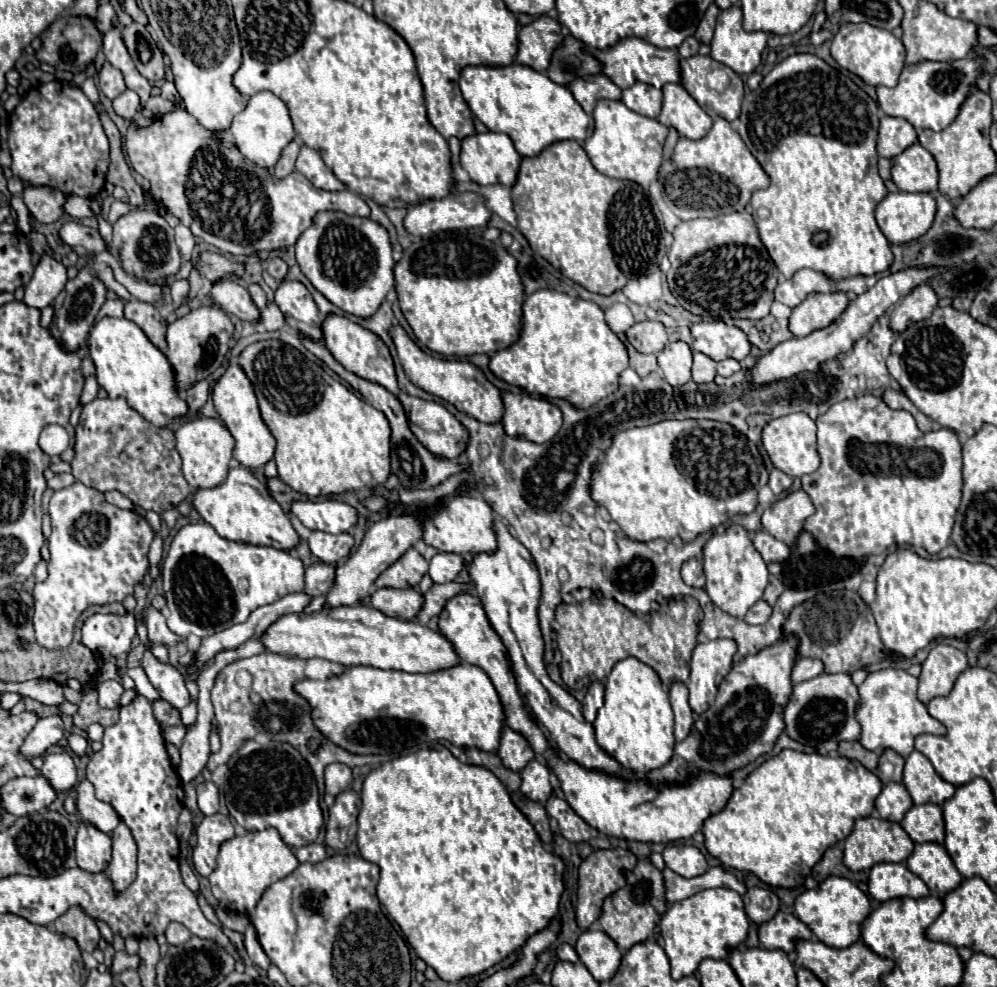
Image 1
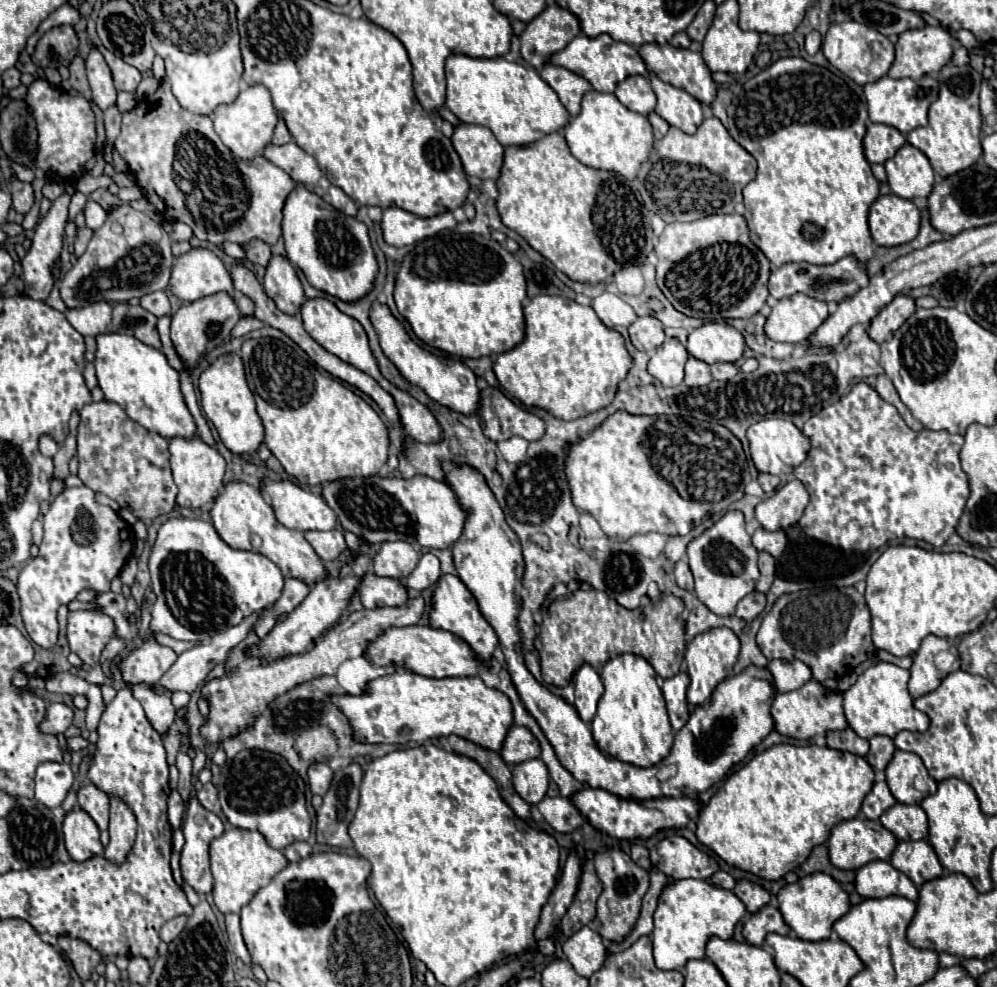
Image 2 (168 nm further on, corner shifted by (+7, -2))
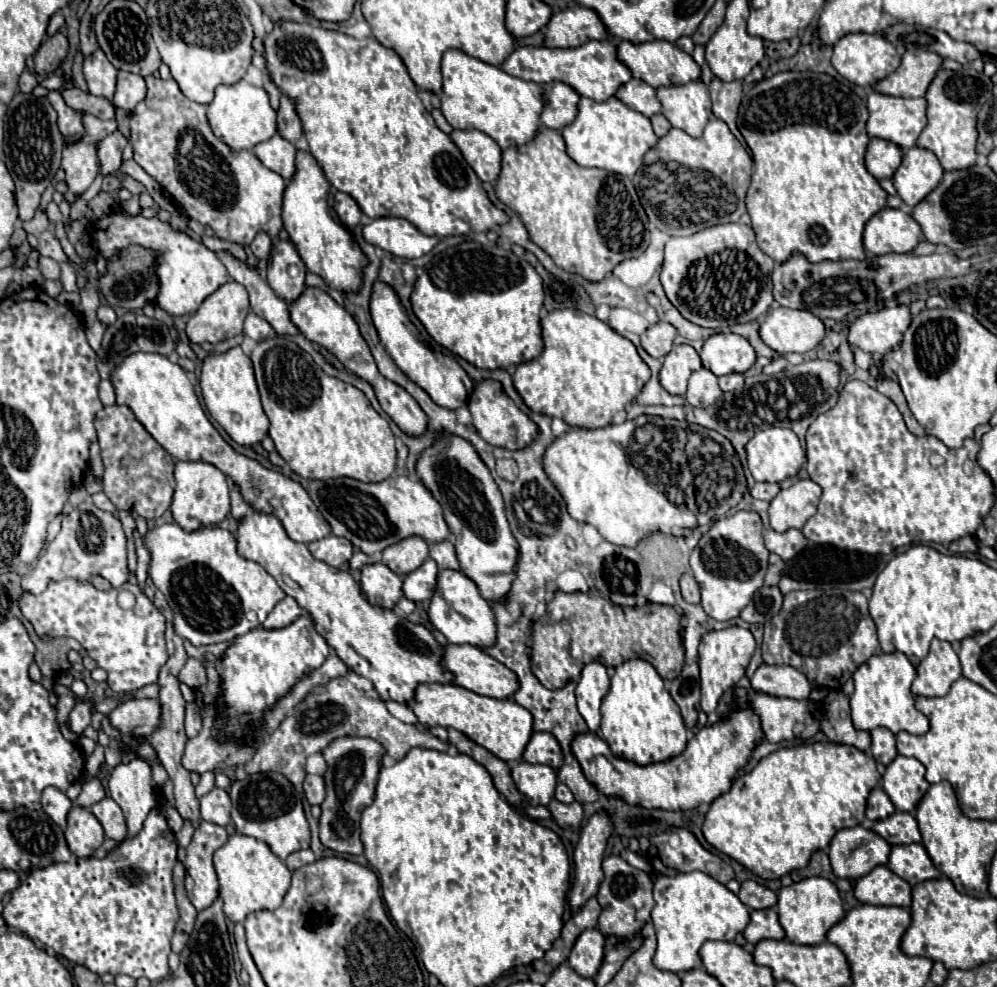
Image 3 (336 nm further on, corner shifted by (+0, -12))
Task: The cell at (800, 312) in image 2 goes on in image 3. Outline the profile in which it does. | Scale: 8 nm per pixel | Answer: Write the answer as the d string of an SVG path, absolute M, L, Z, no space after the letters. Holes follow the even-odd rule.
M776 308L760 324L762 340L776 352L808 352L824 338L824 322L808 310Z

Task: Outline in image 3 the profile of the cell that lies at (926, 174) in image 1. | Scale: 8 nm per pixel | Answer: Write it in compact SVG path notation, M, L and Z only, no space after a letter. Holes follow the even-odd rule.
M912 146L906 150L892 182L904 204L914 208L940 184L942 174L944 170L932 152Z

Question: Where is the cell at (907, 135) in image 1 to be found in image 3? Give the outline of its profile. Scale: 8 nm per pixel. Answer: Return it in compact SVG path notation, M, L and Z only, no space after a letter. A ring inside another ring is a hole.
M870 138L866 150L866 168L874 178L878 180L892 178L900 162L902 162L902 148L898 144L882 138Z

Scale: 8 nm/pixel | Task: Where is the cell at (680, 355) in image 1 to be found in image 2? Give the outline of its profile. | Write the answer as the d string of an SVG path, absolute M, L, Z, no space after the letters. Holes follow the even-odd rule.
M667 338L649 360L649 374L663 386L679 386L683 382L683 366L689 354L677 338Z

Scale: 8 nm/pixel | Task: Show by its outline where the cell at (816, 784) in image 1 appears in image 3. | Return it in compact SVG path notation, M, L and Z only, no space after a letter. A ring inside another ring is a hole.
M832 742L800 744L796 748L780 748L762 758L748 774L738 776L732 788L716 798L704 818L704 838L710 846L724 852L762 880L780 880L784 874L808 866L816 850L824 850L834 834L842 828L858 826L864 820L870 790L880 782L876 762L864 752Z

